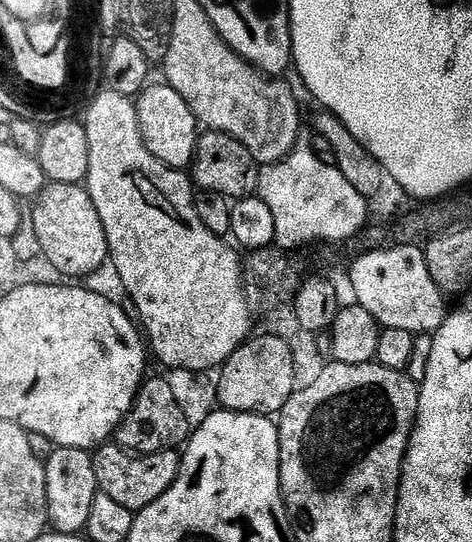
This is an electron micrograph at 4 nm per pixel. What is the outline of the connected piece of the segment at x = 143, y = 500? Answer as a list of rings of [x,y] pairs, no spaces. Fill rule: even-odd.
[[[103,445],[93,455],[96,480],[99,491],[124,508],[133,512],[148,508],[156,500],[160,500],[160,496],[164,496],[164,492],[168,492],[168,488],[172,488],[172,484],[178,479],[182,467],[179,451],[158,450],[155,454],[133,454],[122,446],[112,445]]]

